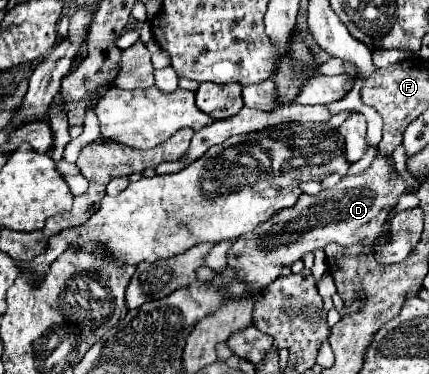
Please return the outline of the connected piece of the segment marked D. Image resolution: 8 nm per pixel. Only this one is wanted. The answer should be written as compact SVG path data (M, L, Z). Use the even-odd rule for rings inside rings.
M375 157L365 175L343 177L333 189L323 189L321 195L301 195L293 207L275 213L255 231L237 237L227 253L227 263L237 269L247 283L265 289L281 275L283 267L293 265L305 253L325 249L329 243L365 243L375 249L377 261L384 260L381 254L383 245L377 241L377 235L381 233L387 213L397 205L397 197L403 191L407 191L405 181L399 175L389 179L389 163L383 157Z

